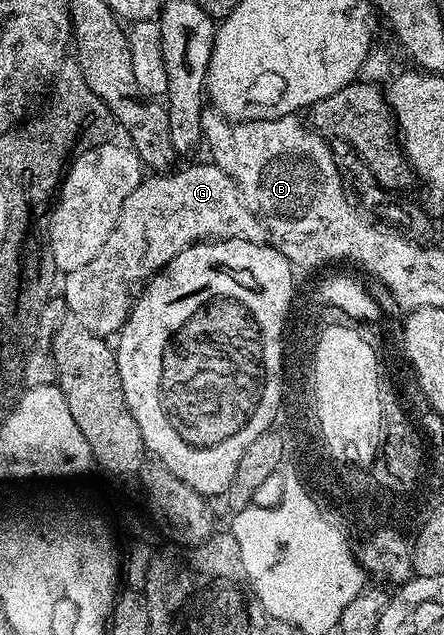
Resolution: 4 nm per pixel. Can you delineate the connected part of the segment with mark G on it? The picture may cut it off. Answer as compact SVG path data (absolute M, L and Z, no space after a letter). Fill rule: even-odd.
M206 162L184 171L172 170L144 178L137 189L125 197L117 225L113 233L109 233L109 241L105 241L101 253L97 253L89 265L66 272L64 279L67 280L63 283L66 310L75 315L89 333L111 337L122 331L143 288L186 247L216 239L265 241L268 229L239 194L235 178L215 162Z

